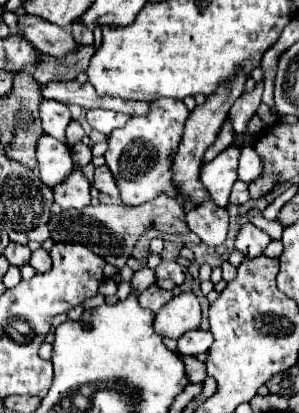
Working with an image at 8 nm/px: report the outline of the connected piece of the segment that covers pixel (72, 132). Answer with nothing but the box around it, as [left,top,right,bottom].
[67,121,85,147]

